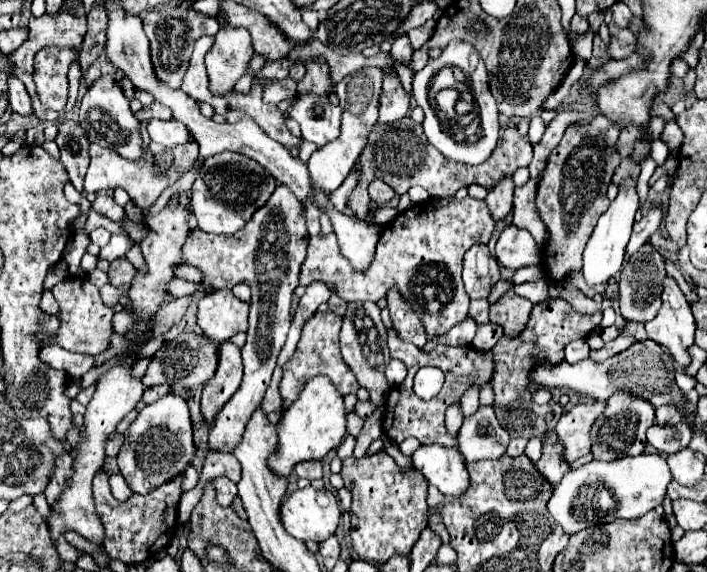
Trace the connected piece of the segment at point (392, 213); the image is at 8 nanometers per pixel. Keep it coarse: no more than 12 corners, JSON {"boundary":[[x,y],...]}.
{"boundary":[[390,205],[374,209],[374,221],[386,225],[396,217]]}

